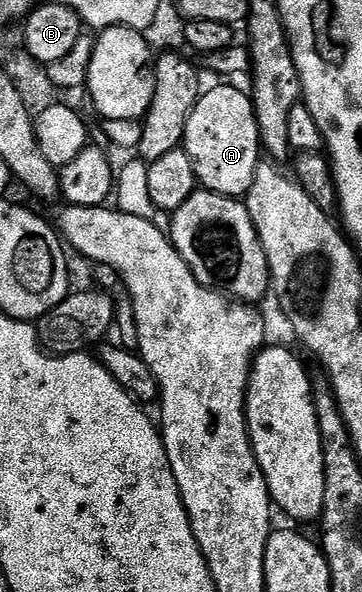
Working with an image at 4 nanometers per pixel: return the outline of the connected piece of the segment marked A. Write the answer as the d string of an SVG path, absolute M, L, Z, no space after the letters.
M216 83L213 89L205 88L201 92L196 105L190 111L190 119L186 119L186 135L183 151L190 155L190 163L196 172L197 182L211 193L221 193L224 197L243 198L254 183L254 171L262 160L260 144L260 128L256 122L256 112L252 106L252 98L247 92L235 89L232 83Z

